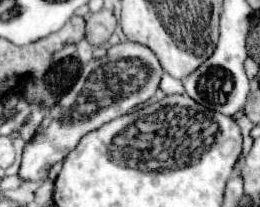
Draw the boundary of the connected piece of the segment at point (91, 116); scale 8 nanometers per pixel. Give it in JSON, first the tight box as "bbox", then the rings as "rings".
{"bbox":[19,40,163,180],"rings":[[[123,40],[107,50],[103,58],[93,58],[85,66],[81,66],[79,78],[71,86],[71,90],[61,96],[61,100],[51,108],[49,124],[43,132],[37,132],[35,138],[25,146],[23,162],[19,176],[23,180],[41,180],[47,176],[49,168],[61,162],[79,140],[103,124],[131,112],[135,106],[153,98],[159,88],[163,76],[163,68],[157,62],[157,56],[147,46],[141,46],[133,40]]]}

